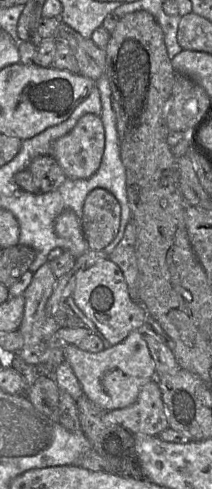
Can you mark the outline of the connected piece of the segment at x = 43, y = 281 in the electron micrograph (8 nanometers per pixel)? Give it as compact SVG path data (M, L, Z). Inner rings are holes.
M45 262L40 269L33 273L31 283L24 292L25 307L22 322L18 328L23 336L23 347L16 351L25 362L29 364L45 364L56 368L65 361L63 343L57 337L56 332L59 326L53 316L46 312L47 301L53 293L57 278L52 272L50 262Z

